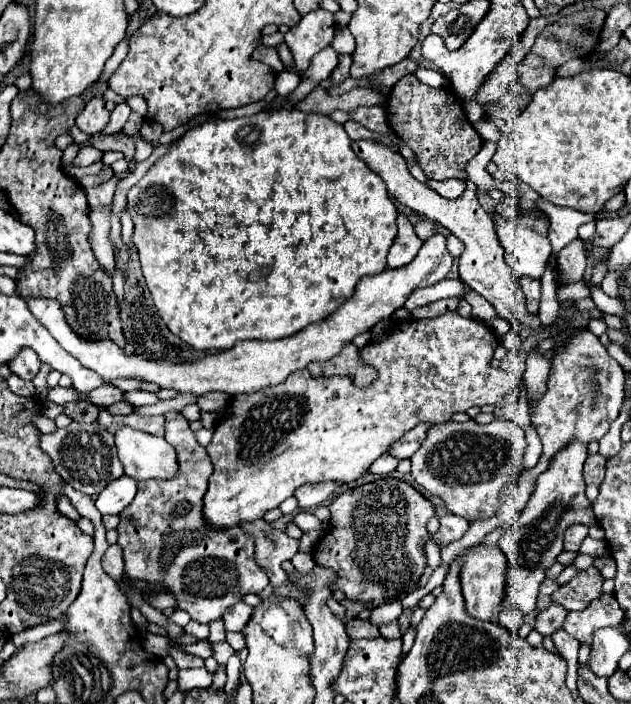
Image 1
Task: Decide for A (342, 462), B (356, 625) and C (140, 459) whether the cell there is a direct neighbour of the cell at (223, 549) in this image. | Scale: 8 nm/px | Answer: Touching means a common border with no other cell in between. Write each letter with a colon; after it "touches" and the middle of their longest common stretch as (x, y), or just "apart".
A: touches (206, 493)
B: apart
C: touches (176, 462)

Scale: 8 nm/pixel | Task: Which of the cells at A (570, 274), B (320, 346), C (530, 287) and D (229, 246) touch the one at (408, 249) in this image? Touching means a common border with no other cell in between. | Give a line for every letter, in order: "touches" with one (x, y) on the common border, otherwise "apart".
A: apart
B: touches (409, 262)
C: apart
D: touches (393, 240)

